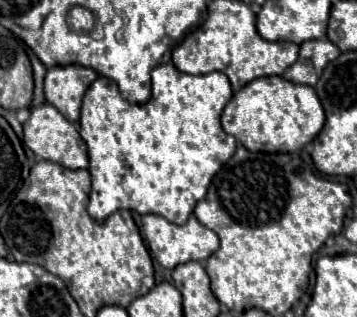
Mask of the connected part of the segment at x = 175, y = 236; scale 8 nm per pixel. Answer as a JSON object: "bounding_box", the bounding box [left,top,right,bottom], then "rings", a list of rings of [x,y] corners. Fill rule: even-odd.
{"bounding_box":[140,213,218,269],"rings":[[[148,213],[142,217],[140,232],[152,257],[166,269],[174,269],[176,265],[186,261],[204,261],[218,249],[218,235],[208,227],[204,227],[194,215],[188,217],[186,225],[176,225],[166,221],[162,215]]]}

